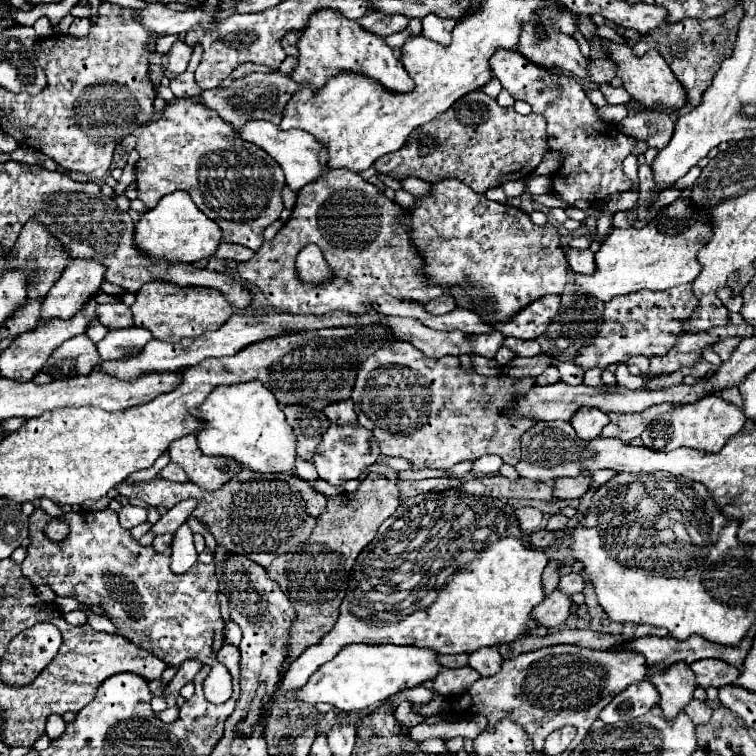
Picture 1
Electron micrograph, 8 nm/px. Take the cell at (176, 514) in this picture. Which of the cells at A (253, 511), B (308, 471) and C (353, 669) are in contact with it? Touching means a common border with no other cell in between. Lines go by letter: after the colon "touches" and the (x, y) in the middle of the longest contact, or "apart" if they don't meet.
A: touches (186, 499)
B: apart
C: apart

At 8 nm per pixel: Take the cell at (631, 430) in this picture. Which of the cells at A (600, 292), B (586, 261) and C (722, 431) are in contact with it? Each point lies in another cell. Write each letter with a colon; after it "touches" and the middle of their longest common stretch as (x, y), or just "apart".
A: apart
B: apart
C: touches (655, 418)

